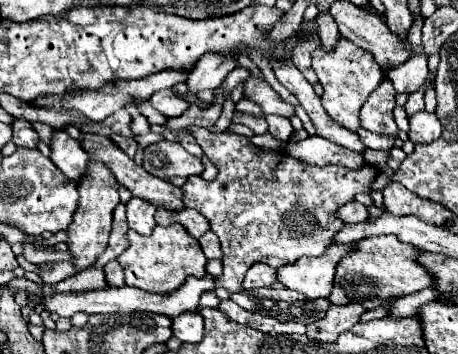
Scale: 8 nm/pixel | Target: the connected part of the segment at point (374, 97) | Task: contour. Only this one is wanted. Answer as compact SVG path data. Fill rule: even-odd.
M385 78L377 90L373 90L361 108L361 126L375 134L395 136L399 132L395 120L395 92L389 78Z

